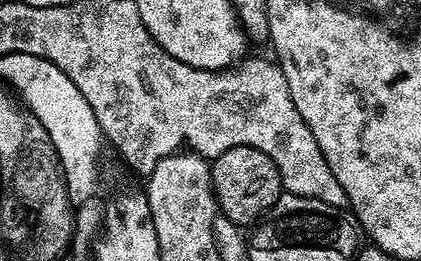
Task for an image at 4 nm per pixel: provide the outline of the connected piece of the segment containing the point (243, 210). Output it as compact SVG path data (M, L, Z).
M237 146L228 148L220 157L213 159L210 167L210 179L214 185L214 195L228 220L240 228L250 228L272 209L281 194L282 177L278 165L260 148Z

